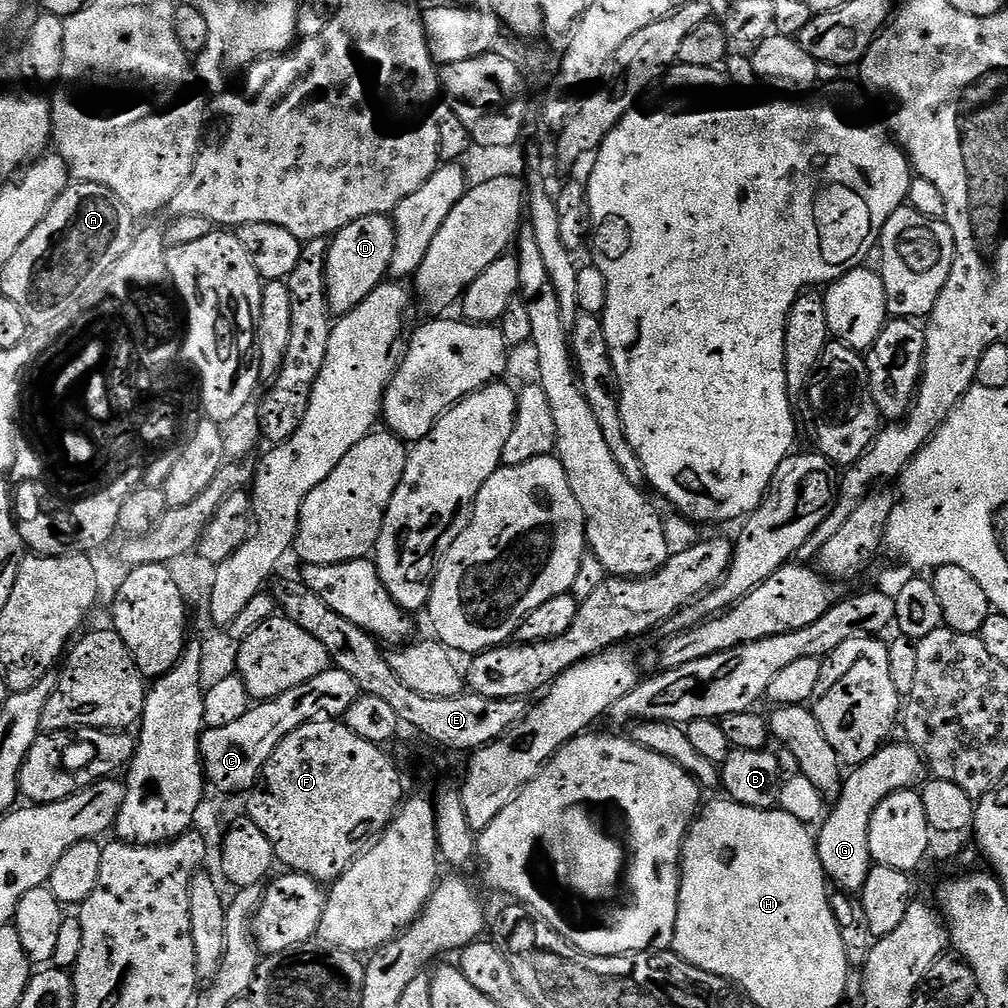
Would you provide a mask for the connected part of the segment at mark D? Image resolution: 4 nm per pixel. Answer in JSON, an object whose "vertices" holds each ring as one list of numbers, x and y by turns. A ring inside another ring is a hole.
{"vertices":[[367,216,350,222,341,232,331,237,326,253,326,298,333,317,345,316,358,306,372,291,385,283,390,258,394,258,396,227,388,216]]}

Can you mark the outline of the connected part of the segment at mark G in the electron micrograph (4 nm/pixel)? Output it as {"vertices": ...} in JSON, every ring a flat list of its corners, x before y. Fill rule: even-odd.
{"vertices":[[907,742,892,743,885,743,884,747,879,748,866,762,855,765,849,771,852,772,849,776,847,773,846,779,840,786,840,797,827,809,826,815,819,825,820,832,818,828,815,833,818,858,824,867,825,876,835,887,837,884,838,887,845,888,852,894,859,893,860,887,866,882,866,874,870,874,874,863,870,854,870,818,874,818,874,810,878,810,880,803,886,798,890,798,890,794,915,789,926,776,924,757,911,744]]}

